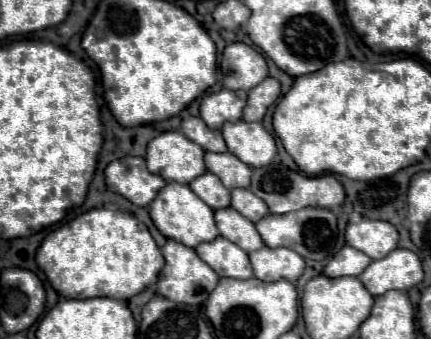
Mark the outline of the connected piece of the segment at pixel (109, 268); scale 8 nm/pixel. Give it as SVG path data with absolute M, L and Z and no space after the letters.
M94 208L78 216L76 220L62 224L58 230L52 230L44 238L42 246L38 248L36 262L44 270L52 288L58 294L76 299L106 296L116 300L128 300L140 294L142 290L146 290L150 284L156 284L164 268L164 256L156 246L154 238L150 236L146 224L138 220L132 212L120 212L120 210L108 210L108 208Z

